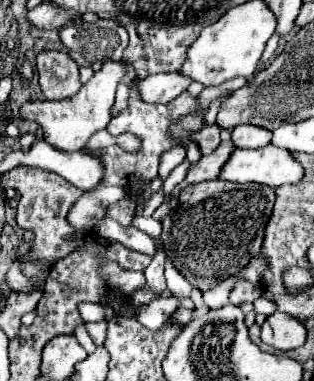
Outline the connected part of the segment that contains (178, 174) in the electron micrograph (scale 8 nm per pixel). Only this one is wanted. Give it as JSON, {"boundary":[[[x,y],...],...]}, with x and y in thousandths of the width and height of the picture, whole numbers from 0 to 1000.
{"boundary":[[[589,417],[570,438],[557,438],[551,444],[551,454],[525,470],[525,480],[519,480],[519,496],[525,496],[525,528],[538,528],[538,512],[545,512],[545,496],[564,486],[564,480],[576,480],[583,470],[589,470],[589,459],[596,459],[596,444],[602,444],[602,423]]]}

